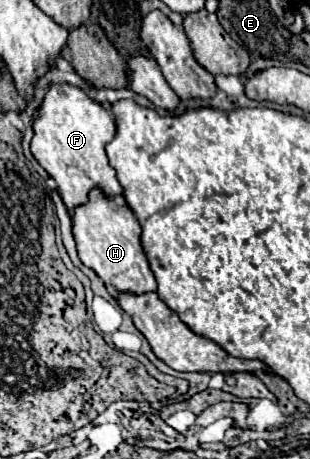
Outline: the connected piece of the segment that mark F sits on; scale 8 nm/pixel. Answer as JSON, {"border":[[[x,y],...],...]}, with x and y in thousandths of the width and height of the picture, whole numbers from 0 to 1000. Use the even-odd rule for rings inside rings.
{"border":[[[165,181],[158,185],[132,233],[106,251],[100,333],[119,346],[119,355],[177,390],[184,416],[190,416],[190,425],[197,425],[197,434],[223,460],[235,460],[248,447],[274,442],[281,420],[300,407],[332,407],[352,425],[397,420],[397,412],[371,386],[371,368],[352,359],[345,338],[339,338],[339,312],[352,312],[365,303],[365,294],[371,294],[365,255],[313,220],[287,216],[287,207],[261,190],[242,190],[229,181]]]}

